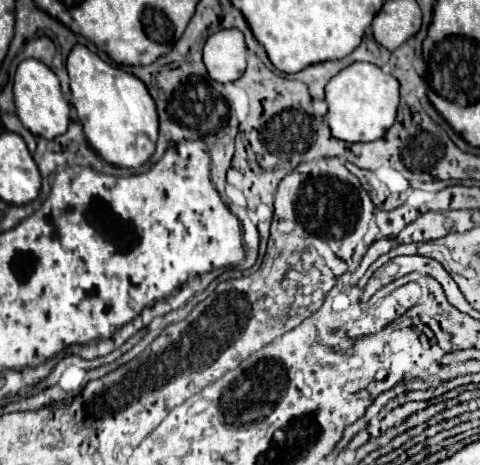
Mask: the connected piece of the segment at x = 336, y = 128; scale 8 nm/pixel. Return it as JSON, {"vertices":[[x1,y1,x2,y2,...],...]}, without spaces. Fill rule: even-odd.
{"vertices":[[354,62,326,84,328,124,332,136,344,142,372,142,384,136,396,118,398,80,370,62]]}

